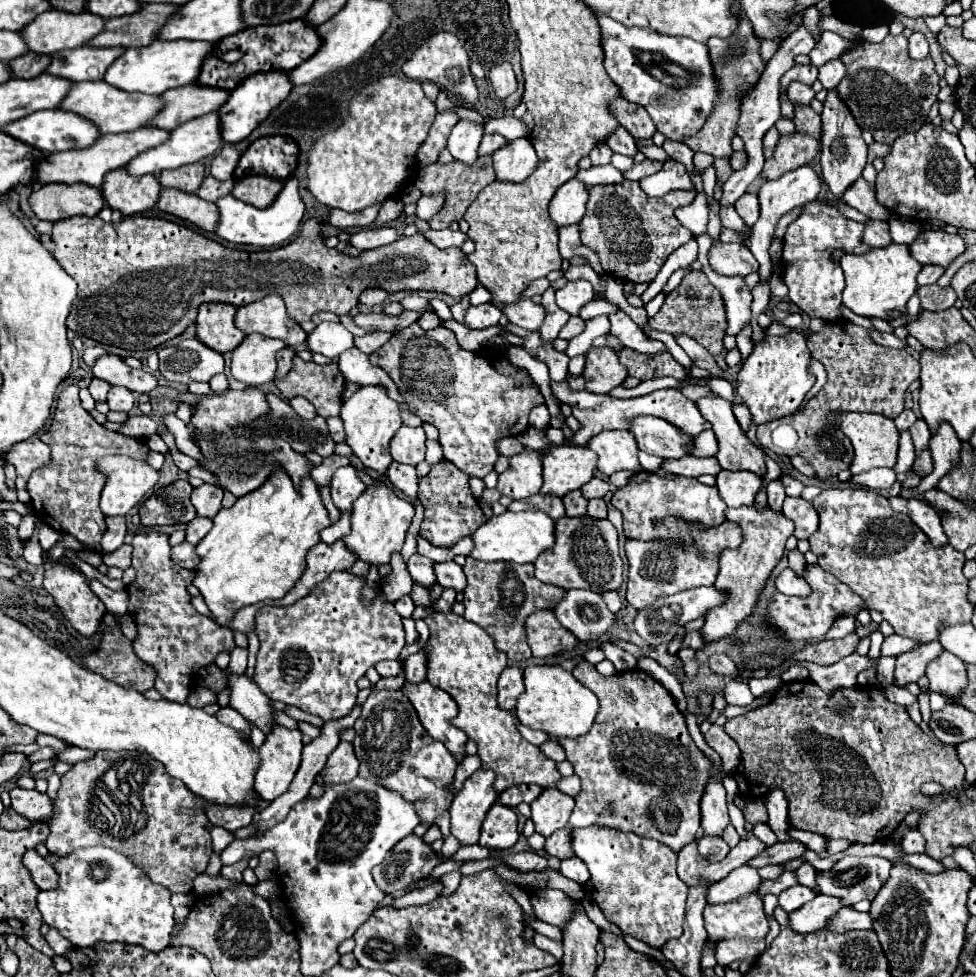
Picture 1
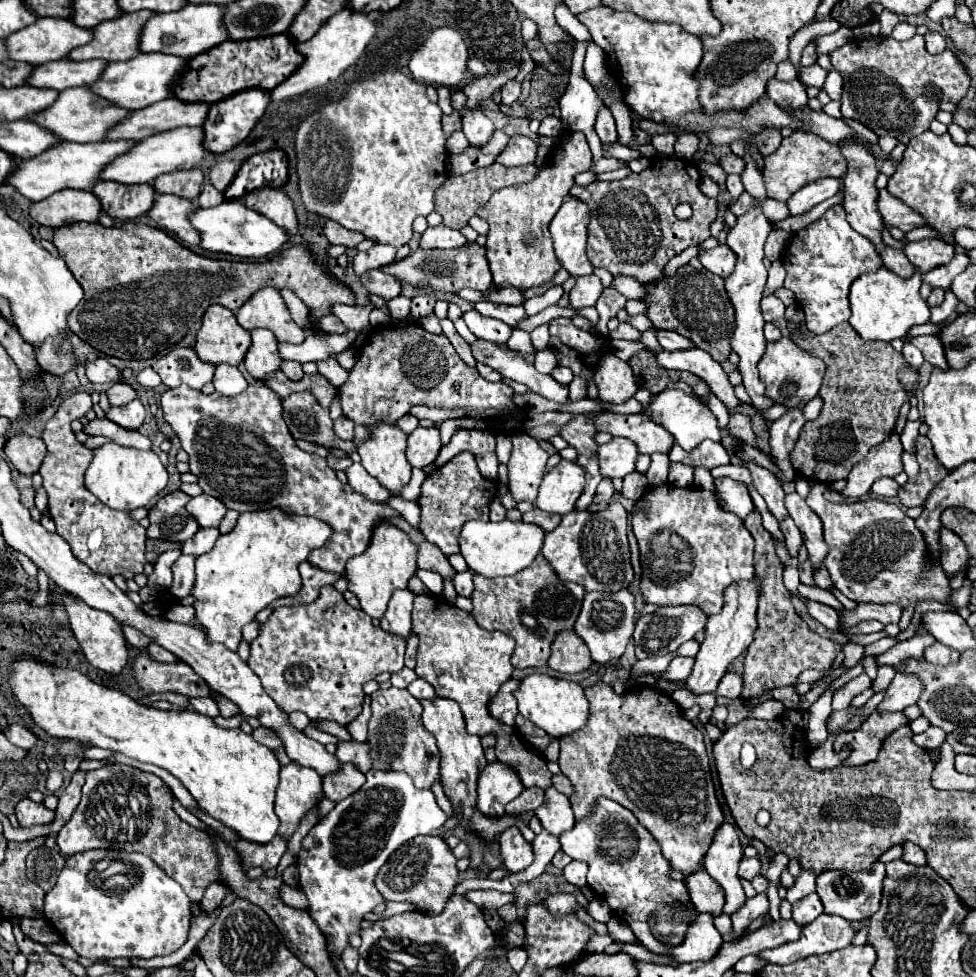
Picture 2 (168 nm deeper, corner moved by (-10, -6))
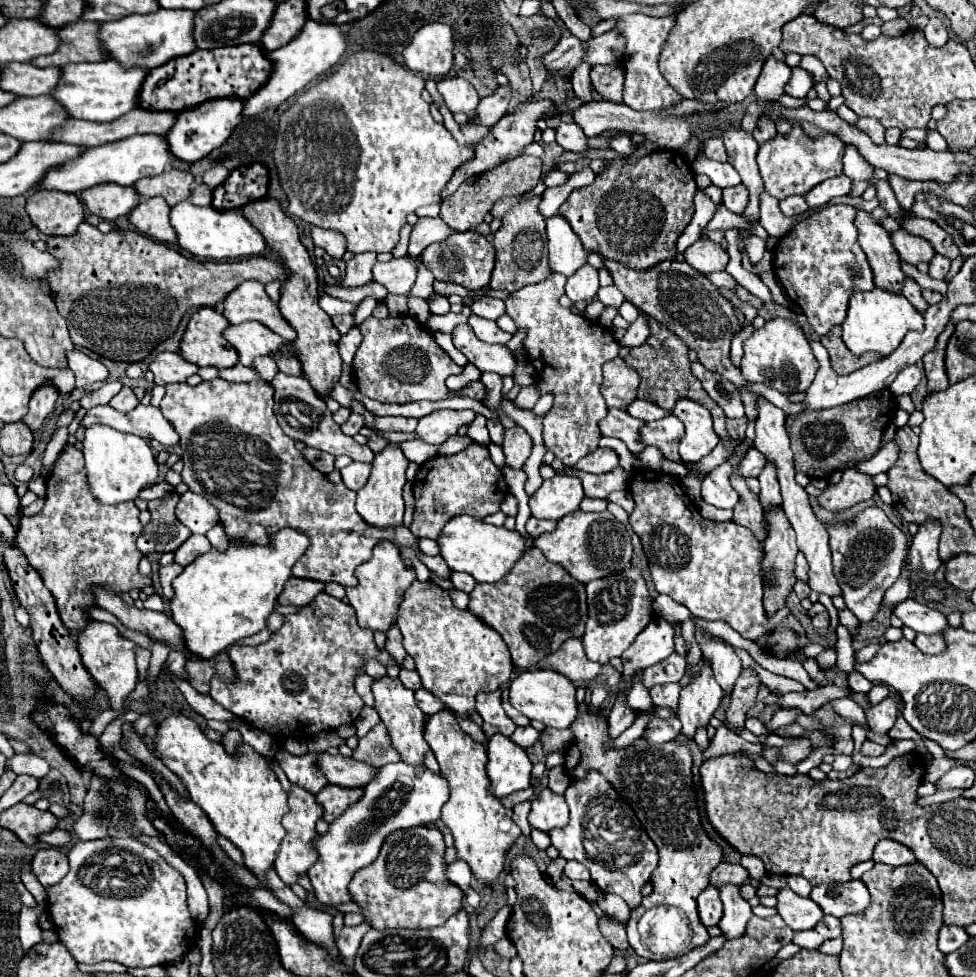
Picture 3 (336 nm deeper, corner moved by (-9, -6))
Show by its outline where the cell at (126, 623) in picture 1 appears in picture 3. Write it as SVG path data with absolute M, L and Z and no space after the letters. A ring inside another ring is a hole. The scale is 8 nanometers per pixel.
M172 650L170 656L168 656L168 660L166 660L168 668L170 668L180 680L188 680L188 674L186 674L186 668L184 668L186 660L188 660L188 658L186 658L182 652L178 652L178 650Z

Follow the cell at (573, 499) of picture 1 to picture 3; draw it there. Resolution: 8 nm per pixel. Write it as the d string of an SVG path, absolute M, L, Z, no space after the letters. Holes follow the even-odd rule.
M550 274L550 278L536 282L536 284L528 284L522 286L522 290L512 292L504 304L506 304L506 314L514 320L516 330L526 330L524 336L524 348L528 352L528 360L534 366L536 374L538 374L538 394L552 394L554 396L554 404L548 410L546 418L544 418L544 430L542 430L542 440L546 450L554 452L554 456L558 460L562 460L564 466L572 466L576 464L582 456L594 452L598 448L598 440L600 440L600 430L598 430L598 420L602 420L606 416L606 402L600 394L600 384L602 384L602 367L604 362L612 360L618 356L618 344L612 336L610 330L606 330L600 324L594 324L586 318L582 318L580 314L574 314L568 308L562 308L558 298L564 294L564 282L566 276L562 274Z

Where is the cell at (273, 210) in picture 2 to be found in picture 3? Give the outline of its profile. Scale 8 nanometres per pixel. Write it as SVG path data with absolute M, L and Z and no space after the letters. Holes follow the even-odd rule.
M264 198L258 202L250 202L242 208L242 214L252 226L256 226L258 232L262 232L268 248L276 250L282 264L288 268L286 282L282 282L282 300L278 302L284 320L298 334L296 340L290 342L288 346L290 346L290 350L298 350L298 360L302 362L302 376L306 376L306 380L310 382L314 392L320 398L328 398L334 384L340 380L340 374L342 374L342 360L338 354L340 332L334 328L330 316L318 304L318 276L316 276L314 264L310 260L310 254L298 240L298 228L292 222L292 218L288 218L282 212L278 200Z

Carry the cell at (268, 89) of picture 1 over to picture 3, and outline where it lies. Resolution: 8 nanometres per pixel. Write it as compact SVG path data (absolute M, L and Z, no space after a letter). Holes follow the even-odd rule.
M236 98L208 100L204 104L178 112L172 130L168 130L164 138L170 144L170 152L174 154L174 158L184 162L196 162L206 154L210 154L212 150L216 150L218 146L222 146L240 120L242 120L242 100Z

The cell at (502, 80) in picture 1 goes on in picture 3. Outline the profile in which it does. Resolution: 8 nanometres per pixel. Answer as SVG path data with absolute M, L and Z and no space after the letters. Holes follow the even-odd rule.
M500 86L492 96L486 96L478 104L478 124L482 126L494 126L506 112L508 112L508 100L510 100L510 86Z

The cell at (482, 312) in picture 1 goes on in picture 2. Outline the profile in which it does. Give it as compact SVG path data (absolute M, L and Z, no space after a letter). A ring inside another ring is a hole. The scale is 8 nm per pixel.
M467 310L463 314L463 320L465 324L469 326L469 330L481 338L481 340L487 340L487 342L507 342L513 328L507 326L505 322L499 322L495 318L487 318L487 316L481 316L477 310Z

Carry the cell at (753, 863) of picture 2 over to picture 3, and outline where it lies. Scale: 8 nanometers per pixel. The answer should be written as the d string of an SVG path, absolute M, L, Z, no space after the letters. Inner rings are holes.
M720 862L720 866L716 866L710 872L710 886L720 888L722 884L736 884L740 886L742 882L746 882L748 872L740 866L740 864L730 864L730 862Z

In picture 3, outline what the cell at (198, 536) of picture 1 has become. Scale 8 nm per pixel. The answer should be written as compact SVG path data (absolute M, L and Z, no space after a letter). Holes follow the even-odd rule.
M190 536L176 552L174 552L174 562L178 562L180 566L188 566L190 562L194 562L198 556L206 554L210 550L210 542L206 536Z

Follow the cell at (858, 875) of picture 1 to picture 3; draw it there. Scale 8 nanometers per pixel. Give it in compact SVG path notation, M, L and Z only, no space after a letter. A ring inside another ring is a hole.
M860 880L814 886L810 898L822 908L824 914L836 918L862 912L870 904L870 894Z

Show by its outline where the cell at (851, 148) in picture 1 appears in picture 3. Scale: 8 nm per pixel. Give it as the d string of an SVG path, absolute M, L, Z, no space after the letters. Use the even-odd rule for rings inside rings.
M856 210L856 228L858 242L868 256L868 262L874 270L874 282L878 288L892 292L902 292L902 282L906 280L900 270L900 258L890 242L890 234L872 218L870 212Z

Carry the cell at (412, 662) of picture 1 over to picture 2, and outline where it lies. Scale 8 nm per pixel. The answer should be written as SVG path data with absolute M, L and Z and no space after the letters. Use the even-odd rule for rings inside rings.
M421 678L413 680L413 682L407 686L407 690L409 690L417 700L423 700L423 698L431 700L431 698L435 698L435 690L433 690L425 680L421 680Z

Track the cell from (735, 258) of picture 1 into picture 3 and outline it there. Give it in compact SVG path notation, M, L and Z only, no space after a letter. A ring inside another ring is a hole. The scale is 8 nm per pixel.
M698 238L692 246L686 248L684 262L694 266L698 272L708 274L708 272L726 268L728 252L720 244L714 244L708 238Z

